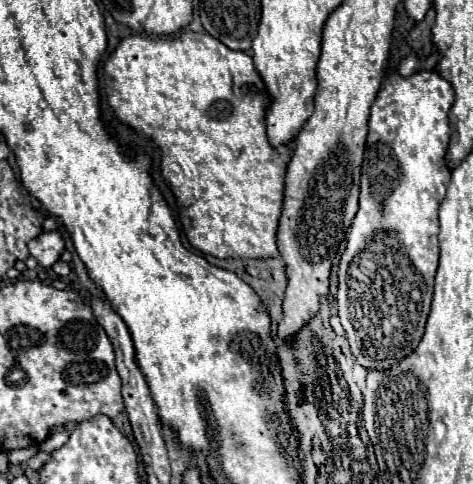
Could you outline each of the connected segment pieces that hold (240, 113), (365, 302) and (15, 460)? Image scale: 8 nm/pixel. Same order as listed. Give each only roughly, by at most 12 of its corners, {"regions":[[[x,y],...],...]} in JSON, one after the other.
{"regions":[[[182,30],[104,62],[188,242],[278,256],[288,146],[246,52]],[[452,88],[372,104],[338,316],[364,368],[424,334]],[[34,446],[8,452],[14,466],[26,464],[34,454]]]}

